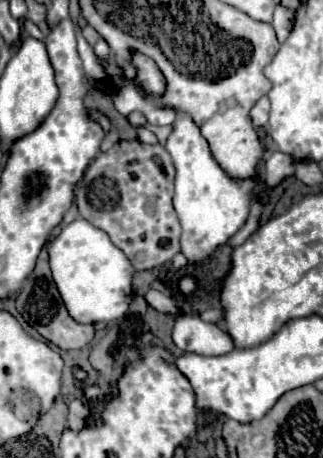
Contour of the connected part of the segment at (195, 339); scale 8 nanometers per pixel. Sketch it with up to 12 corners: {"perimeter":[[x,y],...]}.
{"perimeter":[[177,317],[173,343],[181,351],[225,355],[231,337],[199,317]]}

